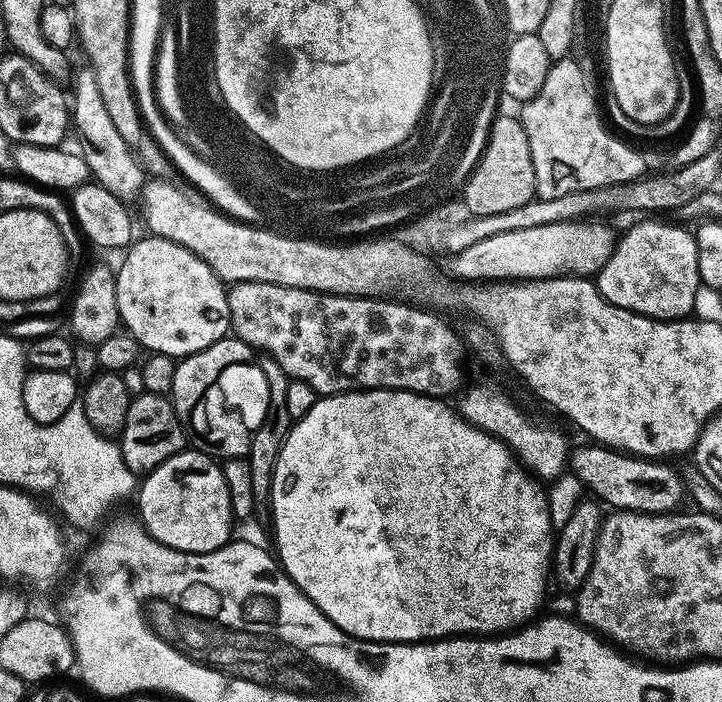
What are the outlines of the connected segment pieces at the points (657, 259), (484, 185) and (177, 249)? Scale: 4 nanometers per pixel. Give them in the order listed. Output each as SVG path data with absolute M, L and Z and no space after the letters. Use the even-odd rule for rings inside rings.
M632 228L619 237L612 257L595 273L596 289L614 306L652 320L683 320L693 315L694 296L701 285L695 235L684 228L647 232Z
M500 114L500 122L493 132L492 145L488 156L481 164L480 172L473 181L462 186L462 203L472 216L505 214L524 206L536 196L536 179L534 178L534 158L530 158L530 138L522 126L519 115Z
M148 234L145 237L145 240L137 239L123 253L124 261L116 272L118 314L127 334L137 341L141 349L173 358L192 356L229 335L231 314L224 281L216 277L214 270L210 270L202 258L186 250L186 246L178 246L161 236Z

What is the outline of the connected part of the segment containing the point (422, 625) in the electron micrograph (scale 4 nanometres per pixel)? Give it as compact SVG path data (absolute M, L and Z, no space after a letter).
M370 388L358 392L342 392L338 396L325 396L317 399L310 414L295 421L288 429L288 437L284 439L280 456L276 459L276 468L272 472L270 489L272 528L276 531L274 552L284 573L304 591L306 598L310 598L314 602L314 606L318 606L318 610L322 610L322 614L326 614L326 618L330 618L330 622L334 622L334 626L341 628L347 636L357 636L360 640L379 640L386 644L415 644L445 638L484 638L489 634L504 634L509 630L516 630L527 625L537 615L535 612L539 610L540 603L544 600L544 583L550 580L550 565L554 551L554 527L548 509L548 493L544 488L540 489L541 481L512 455L512 450L508 445L503 444L497 436L492 436L489 432L484 432L481 428L476 428L468 423L457 409L455 412L448 404L451 403L434 396L424 396L420 392L399 392L393 388Z

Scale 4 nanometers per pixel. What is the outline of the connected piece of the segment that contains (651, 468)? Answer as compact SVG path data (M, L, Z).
M590 442L584 446L576 445L569 453L569 471L578 477L585 489L594 495L601 503L617 511L646 512L663 515L666 512L675 511L681 504L682 482L679 476L668 466L667 463L649 460L645 457L634 456L631 453L623 453L617 449L605 448Z

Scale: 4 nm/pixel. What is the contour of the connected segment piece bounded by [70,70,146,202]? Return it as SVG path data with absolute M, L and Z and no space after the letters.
M90 70L78 73L72 92L70 88L70 124L74 132L76 128L77 134L84 139L82 155L91 179L122 201L132 202L135 196L137 199L143 193L146 175L144 176L139 162L136 161L134 148L122 140L113 125L98 92L95 76Z

